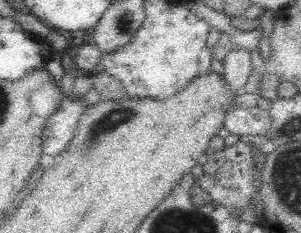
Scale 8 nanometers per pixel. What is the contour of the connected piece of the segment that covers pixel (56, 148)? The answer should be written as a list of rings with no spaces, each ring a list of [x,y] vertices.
[[[65,92],[62,93],[60,107],[44,126],[43,153],[52,156],[62,153],[64,147],[74,137],[78,120],[86,105],[83,98],[73,99]]]

